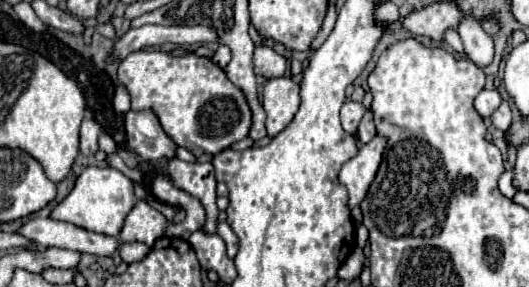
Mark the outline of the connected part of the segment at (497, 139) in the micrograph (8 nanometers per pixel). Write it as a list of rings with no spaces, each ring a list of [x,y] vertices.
[[[485,119],[485,124],[487,125],[486,139],[494,145],[497,145],[497,147],[501,149],[504,159],[505,170],[507,170],[507,167],[511,167],[511,169],[513,169],[513,166],[507,161],[509,143],[506,141],[504,133],[494,128],[494,125],[490,122],[489,119]]]

